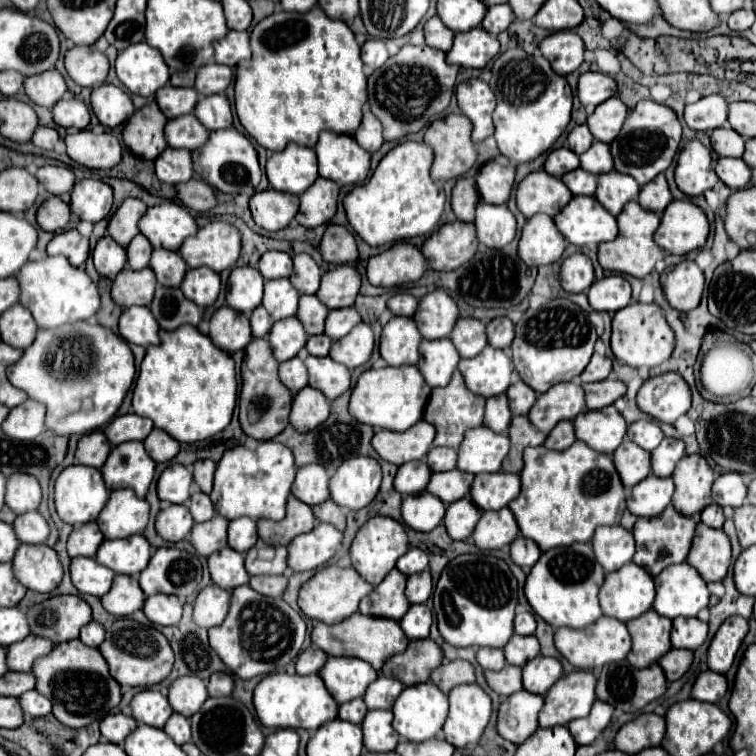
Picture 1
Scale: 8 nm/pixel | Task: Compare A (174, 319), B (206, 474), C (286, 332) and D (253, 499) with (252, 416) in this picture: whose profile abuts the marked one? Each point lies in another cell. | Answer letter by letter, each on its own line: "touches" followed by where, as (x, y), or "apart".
A: apart
B: apart
C: touches (271, 351)
D: touches (263, 440)

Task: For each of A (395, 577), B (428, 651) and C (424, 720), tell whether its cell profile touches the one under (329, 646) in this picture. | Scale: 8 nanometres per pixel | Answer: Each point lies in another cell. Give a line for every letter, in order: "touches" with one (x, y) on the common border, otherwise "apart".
A: touches (378, 616)
B: touches (394, 655)
C: apart

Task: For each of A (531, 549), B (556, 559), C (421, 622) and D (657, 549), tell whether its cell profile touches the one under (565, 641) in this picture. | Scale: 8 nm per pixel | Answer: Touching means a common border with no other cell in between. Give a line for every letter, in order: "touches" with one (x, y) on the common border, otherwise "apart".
A: apart
B: touches (579, 628)
C: apart
D: apart

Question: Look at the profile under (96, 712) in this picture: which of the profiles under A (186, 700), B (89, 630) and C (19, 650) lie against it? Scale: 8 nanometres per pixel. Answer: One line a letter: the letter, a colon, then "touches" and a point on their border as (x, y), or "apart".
A: apart
B: touches (87, 644)
C: touches (40, 657)

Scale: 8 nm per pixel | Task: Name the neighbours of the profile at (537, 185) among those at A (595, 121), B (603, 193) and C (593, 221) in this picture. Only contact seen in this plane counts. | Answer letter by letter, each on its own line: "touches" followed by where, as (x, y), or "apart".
A: apart
B: apart
C: touches (562, 207)

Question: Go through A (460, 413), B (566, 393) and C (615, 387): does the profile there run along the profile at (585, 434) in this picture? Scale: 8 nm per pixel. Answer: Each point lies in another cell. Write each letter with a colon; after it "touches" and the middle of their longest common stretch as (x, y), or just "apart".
A: apart
B: touches (578, 414)
C: touches (600, 408)

